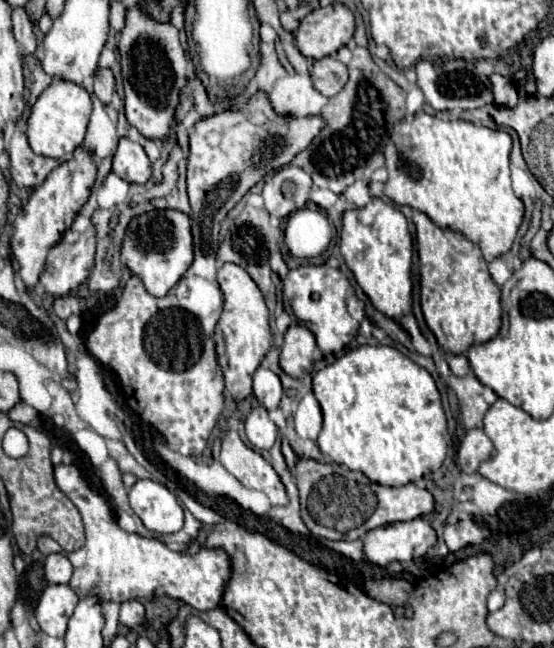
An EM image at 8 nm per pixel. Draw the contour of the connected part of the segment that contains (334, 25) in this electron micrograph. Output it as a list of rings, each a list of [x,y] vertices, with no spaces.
[[[334,2],[304,16],[296,32],[296,44],[306,58],[318,60],[346,46],[352,40],[354,30],[354,12],[348,6]]]

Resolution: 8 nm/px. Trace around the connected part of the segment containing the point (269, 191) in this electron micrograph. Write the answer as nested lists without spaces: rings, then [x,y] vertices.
[[[284,166],[274,176],[266,178],[266,184],[262,188],[266,210],[278,218],[290,216],[294,210],[304,206],[310,194],[310,186],[310,174],[296,166]]]

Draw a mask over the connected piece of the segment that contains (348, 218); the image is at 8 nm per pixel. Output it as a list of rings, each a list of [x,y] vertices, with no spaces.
[[[372,198],[362,210],[344,212],[340,234],[342,256],[352,270],[358,286],[370,298],[372,306],[384,316],[400,322],[412,312],[412,236],[406,218],[392,204]]]

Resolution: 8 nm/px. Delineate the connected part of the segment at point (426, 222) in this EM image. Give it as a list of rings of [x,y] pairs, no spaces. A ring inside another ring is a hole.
[[[414,212],[414,224],[416,224],[416,242],[418,242],[418,258],[420,258],[420,302],[422,302],[424,318],[426,318],[426,322],[428,322],[430,330],[434,332],[438,344],[440,344],[446,352],[452,352],[452,354],[464,354],[472,344],[488,342],[490,338],[494,338],[494,336],[498,334],[498,330],[500,330],[501,327],[500,316],[502,316],[502,310],[500,310],[500,288],[494,286],[492,276],[490,276],[490,272],[488,272],[488,264],[486,264],[486,260],[482,258],[480,248],[478,248],[474,242],[470,242],[464,234],[460,234],[458,230],[452,230],[452,228],[442,230],[440,226],[436,226],[436,224],[434,224],[426,214],[422,214],[422,212]]]

